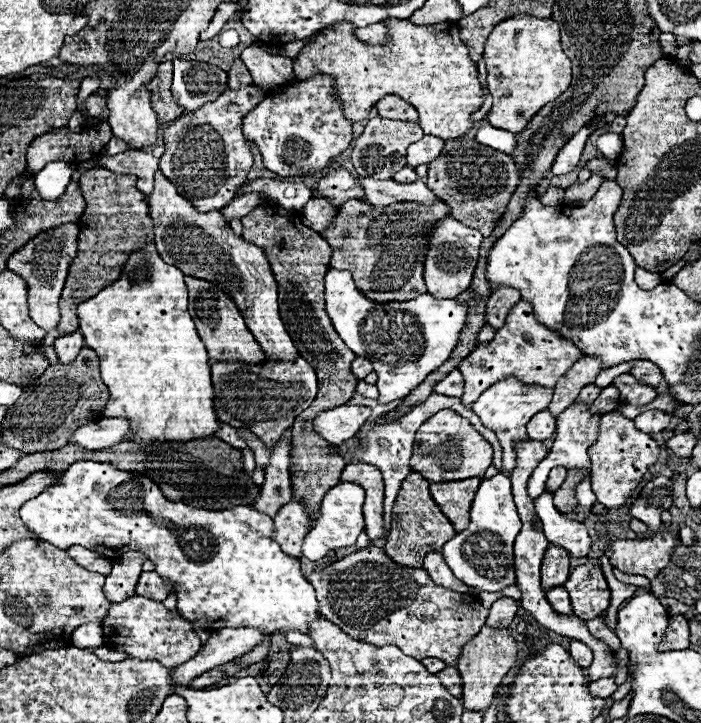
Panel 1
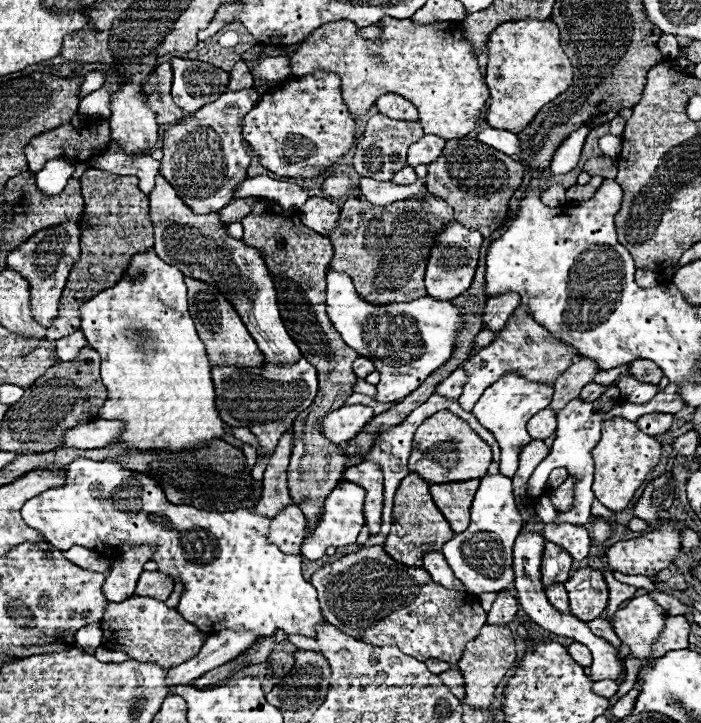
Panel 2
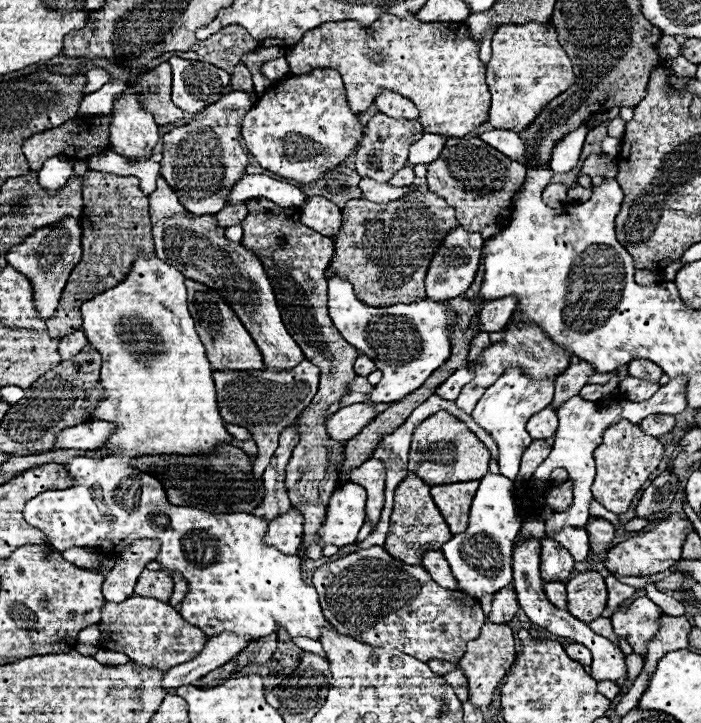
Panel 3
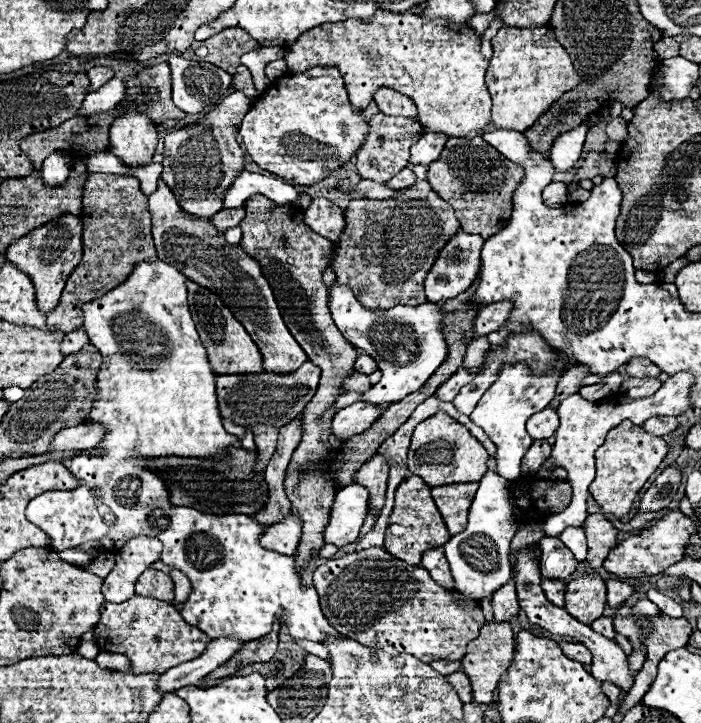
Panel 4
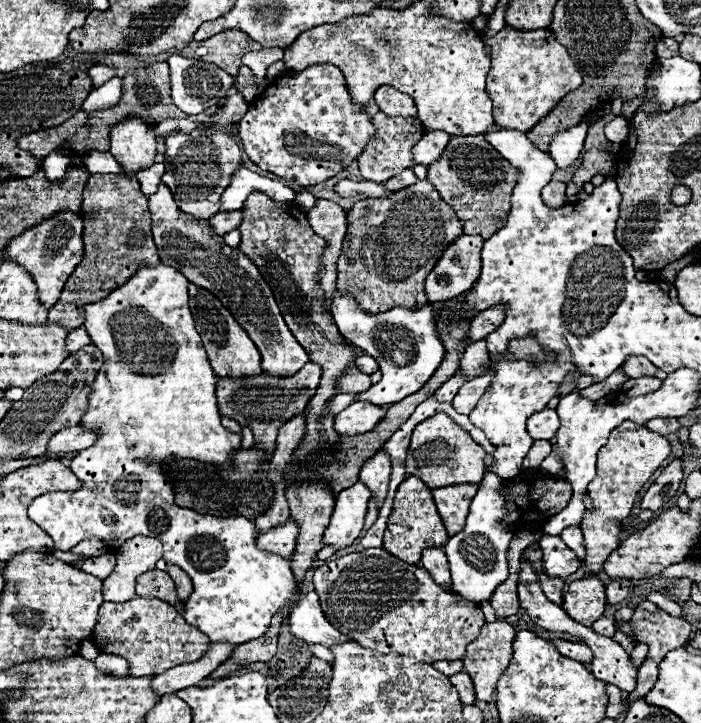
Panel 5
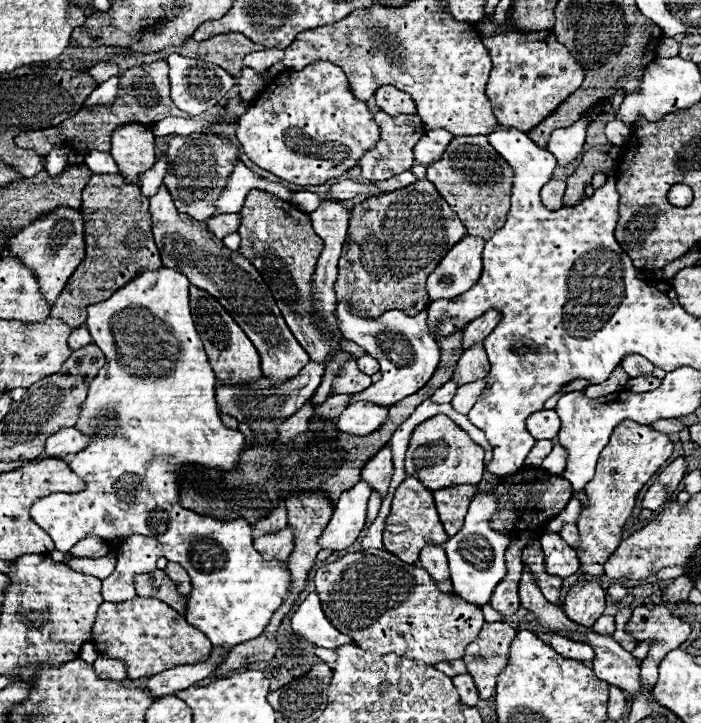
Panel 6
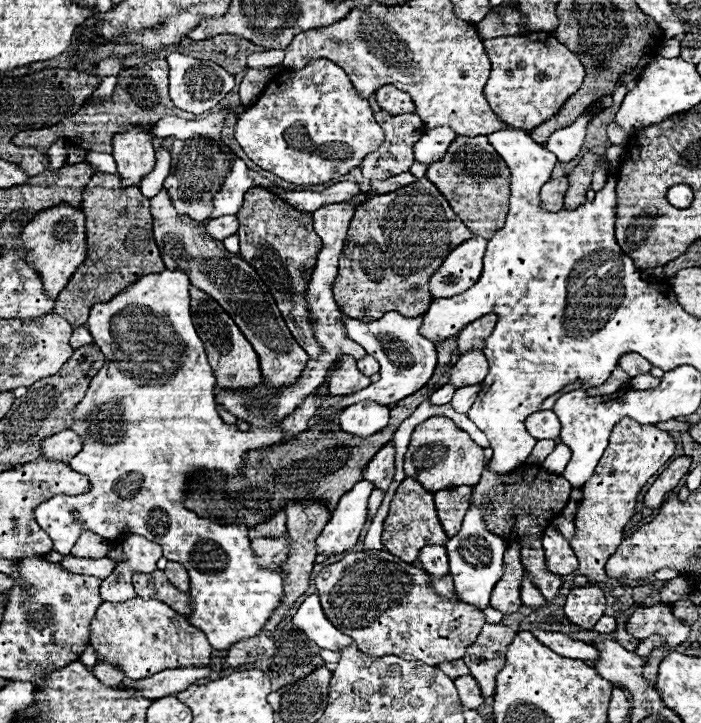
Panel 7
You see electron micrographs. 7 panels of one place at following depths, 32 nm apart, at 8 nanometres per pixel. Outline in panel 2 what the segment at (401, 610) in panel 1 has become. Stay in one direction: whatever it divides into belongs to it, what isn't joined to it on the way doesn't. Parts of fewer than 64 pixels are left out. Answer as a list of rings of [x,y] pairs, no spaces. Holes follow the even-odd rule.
[[[382,546],[362,548],[332,564],[326,564],[312,574],[310,582],[318,590],[322,616],[326,618],[326,622],[360,642],[368,642],[372,646],[398,646],[404,654],[414,656],[422,662],[438,658],[456,664],[466,644],[474,640],[480,634],[480,628],[486,624],[486,612],[482,610],[476,596],[436,586],[436,582],[432,582],[430,574],[424,568],[404,566],[392,560]]]

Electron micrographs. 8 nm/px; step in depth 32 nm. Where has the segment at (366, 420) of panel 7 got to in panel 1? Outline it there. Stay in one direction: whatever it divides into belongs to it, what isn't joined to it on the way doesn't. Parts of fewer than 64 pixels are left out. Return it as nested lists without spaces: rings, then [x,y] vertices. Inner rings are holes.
[[[338,406],[334,410],[322,412],[314,420],[314,428],[334,446],[344,444],[346,440],[354,438],[358,430],[364,426],[364,422],[370,418],[372,410],[368,406]]]

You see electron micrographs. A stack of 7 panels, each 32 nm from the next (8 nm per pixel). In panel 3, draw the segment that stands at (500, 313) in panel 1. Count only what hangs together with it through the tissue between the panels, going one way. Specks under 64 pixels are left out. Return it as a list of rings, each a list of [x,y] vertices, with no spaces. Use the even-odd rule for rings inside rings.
[[[500,298],[500,300],[492,300],[488,304],[484,304],[484,308],[480,310],[480,326],[478,326],[478,332],[500,332],[512,312],[514,312],[514,306],[516,306],[516,298]]]

